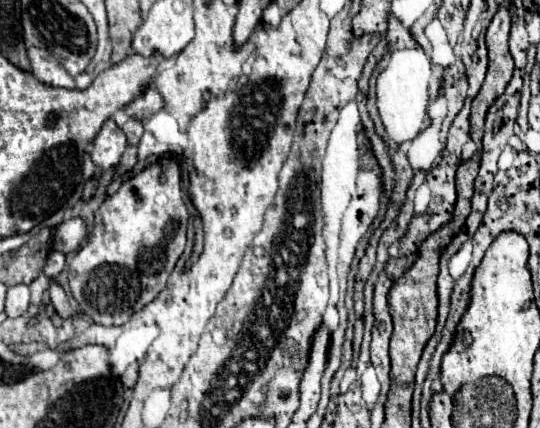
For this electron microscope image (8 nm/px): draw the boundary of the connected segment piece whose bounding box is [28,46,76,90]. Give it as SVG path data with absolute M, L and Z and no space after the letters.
M28 48L28 58L32 64L32 74L48 84L48 86L58 86L58 88L76 88L74 78L64 70L64 66L60 66L60 62L56 62L56 58L52 58L50 52L42 50L42 48Z

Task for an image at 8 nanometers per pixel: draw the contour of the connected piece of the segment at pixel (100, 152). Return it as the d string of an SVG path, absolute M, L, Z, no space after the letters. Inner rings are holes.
M110 118L102 126L100 134L94 138L94 150L90 152L92 162L96 166L100 166L102 170L110 170L110 168L114 168L120 162L124 150L126 150L126 136L114 124L114 120ZM96 140L98 140L98 144L96 144Z

